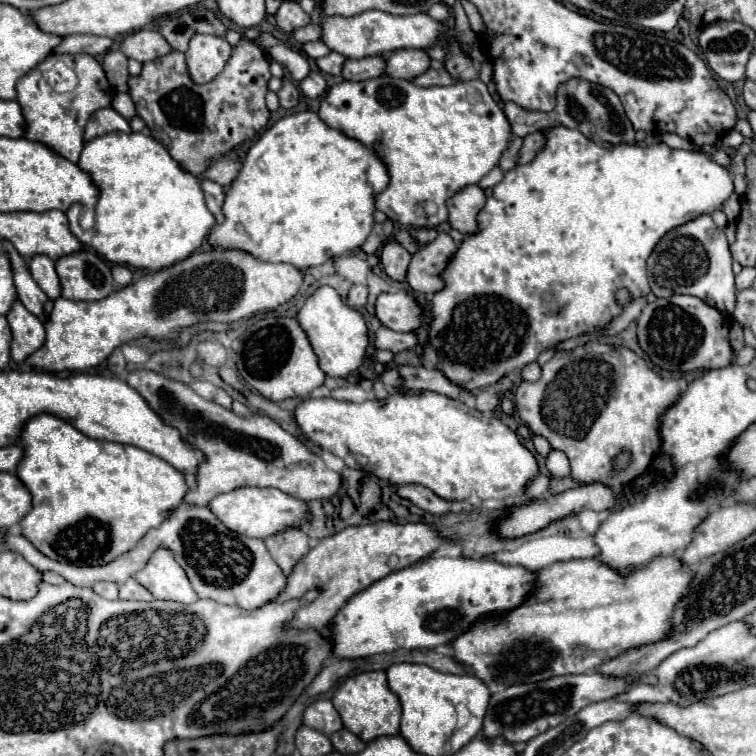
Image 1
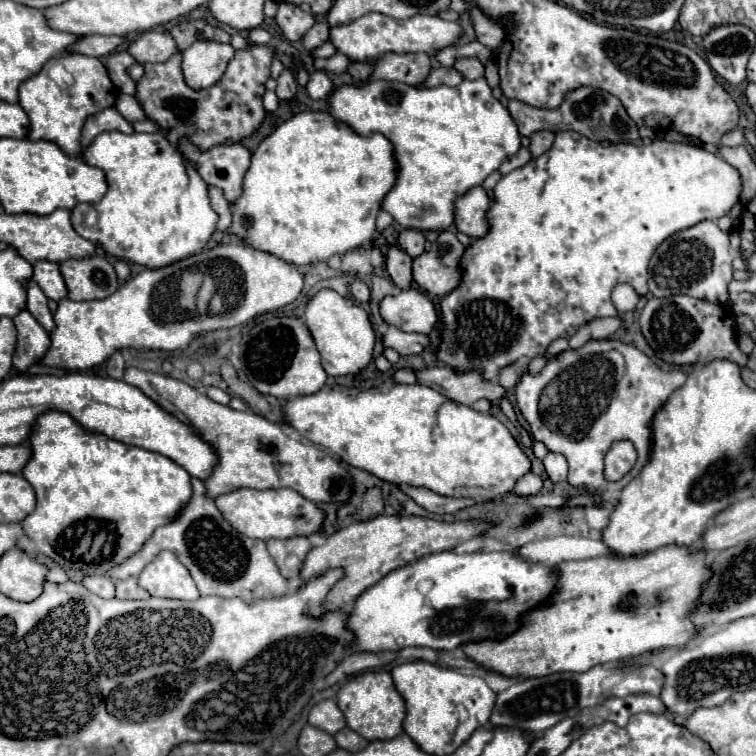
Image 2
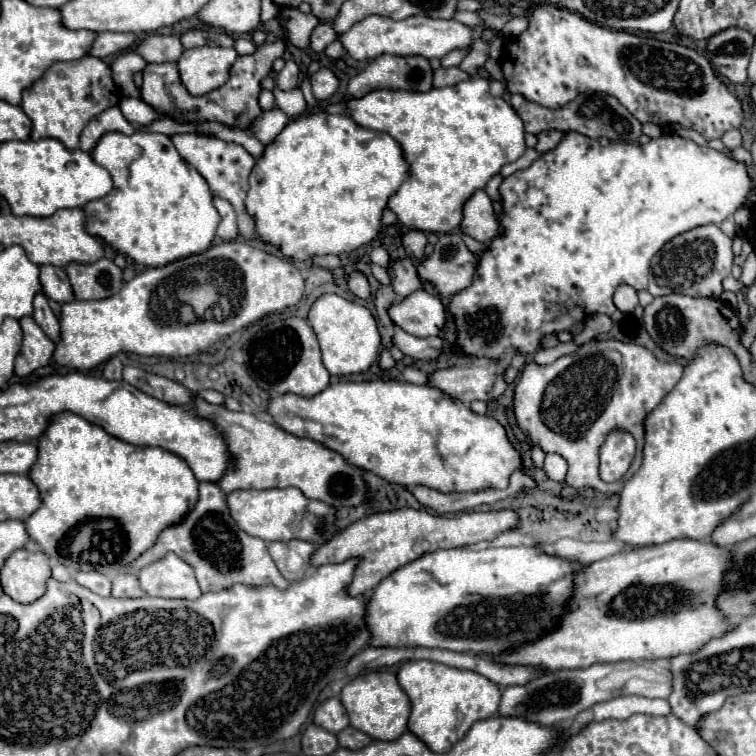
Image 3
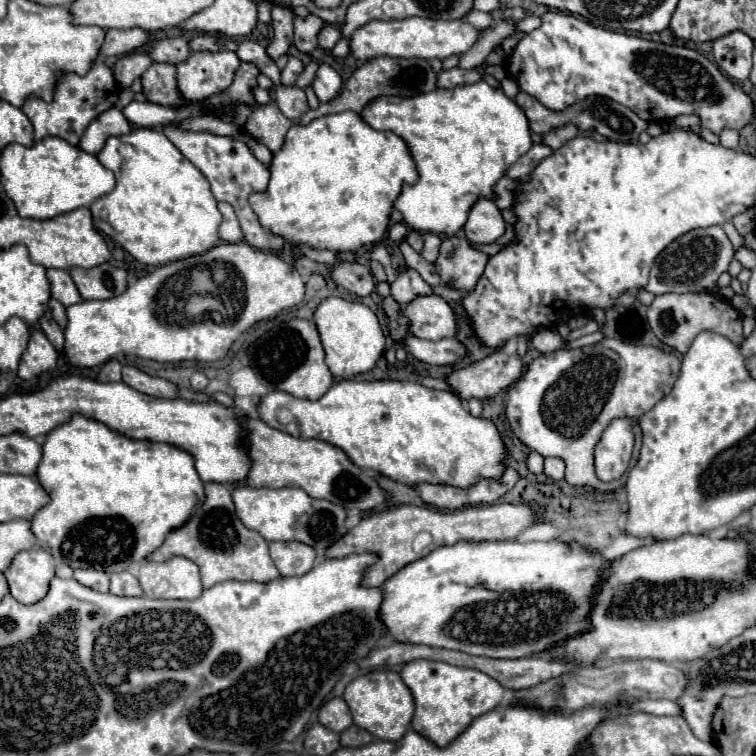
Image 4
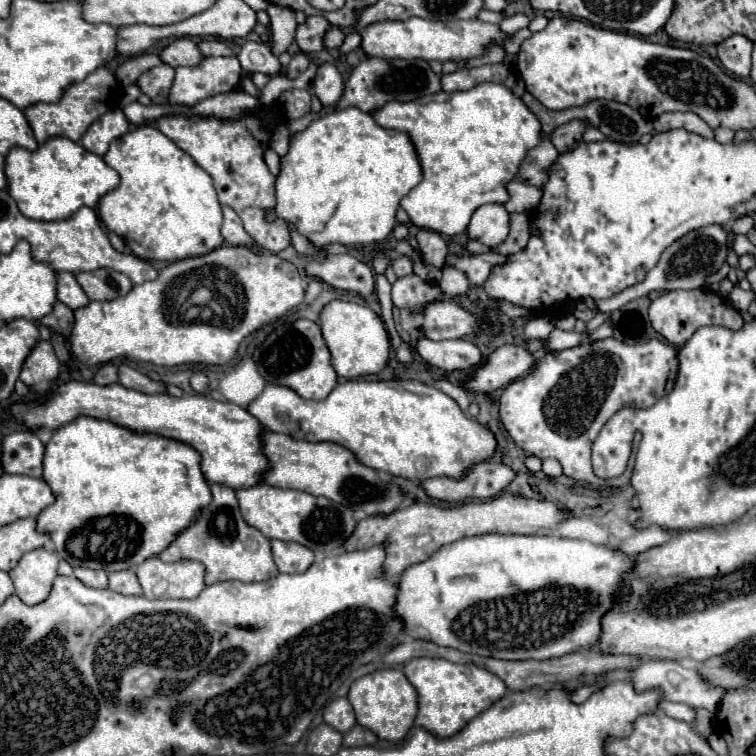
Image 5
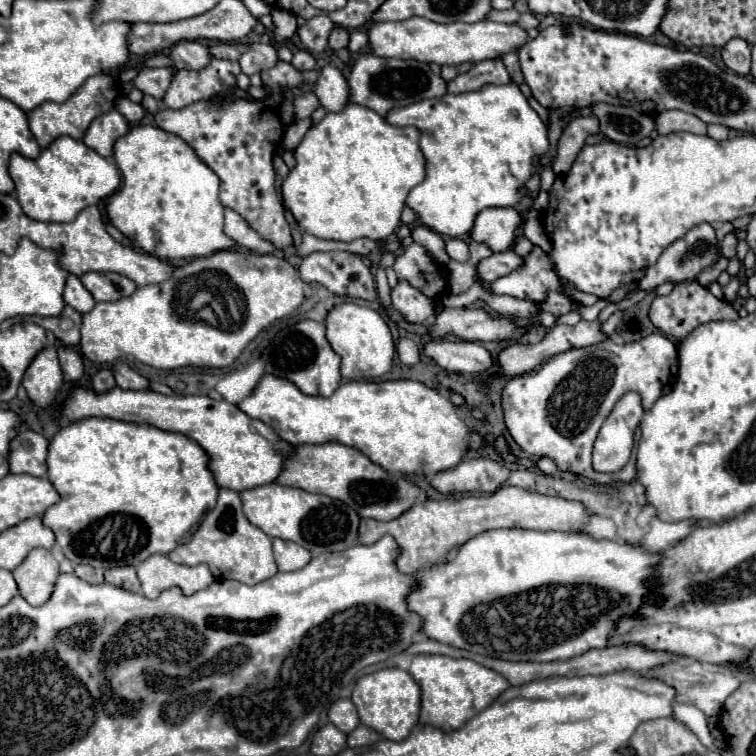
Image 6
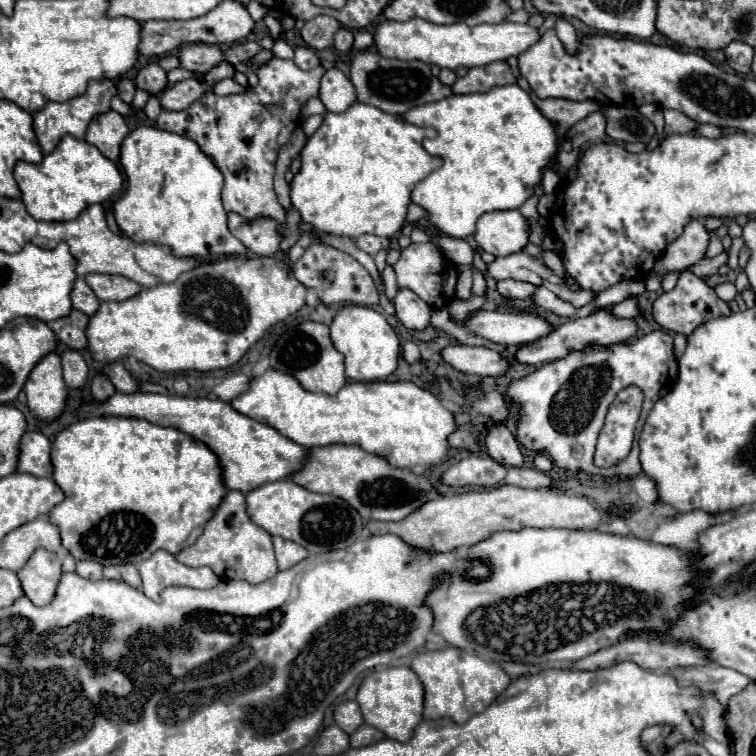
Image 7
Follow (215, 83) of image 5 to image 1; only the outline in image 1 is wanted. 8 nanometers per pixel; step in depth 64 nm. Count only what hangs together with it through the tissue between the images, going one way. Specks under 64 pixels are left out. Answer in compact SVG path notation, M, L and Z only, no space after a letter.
M196 34L186 50L186 64L192 82L206 84L212 82L226 66L232 54L232 46L220 36Z

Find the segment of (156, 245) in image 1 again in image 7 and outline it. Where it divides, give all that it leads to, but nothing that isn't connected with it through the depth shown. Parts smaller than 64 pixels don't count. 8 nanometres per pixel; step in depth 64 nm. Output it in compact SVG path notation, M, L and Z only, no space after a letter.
M138 126L124 138L120 152L120 164L128 176L128 190L116 200L114 216L120 230L134 242L156 242L172 246L176 256L198 256L198 258L222 258L246 254L244 244L234 238L226 224L226 210L222 208L222 172L214 160L200 150L200 146L186 138L154 126Z

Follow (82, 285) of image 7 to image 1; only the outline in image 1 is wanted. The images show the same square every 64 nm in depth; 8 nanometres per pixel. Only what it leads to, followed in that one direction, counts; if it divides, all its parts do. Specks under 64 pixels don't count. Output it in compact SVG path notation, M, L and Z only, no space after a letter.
M34 256L30 260L30 274L38 282L38 286L46 292L46 296L50 296L52 300L56 300L62 294L60 280L58 280L58 274L56 274L52 258L48 258L48 256Z

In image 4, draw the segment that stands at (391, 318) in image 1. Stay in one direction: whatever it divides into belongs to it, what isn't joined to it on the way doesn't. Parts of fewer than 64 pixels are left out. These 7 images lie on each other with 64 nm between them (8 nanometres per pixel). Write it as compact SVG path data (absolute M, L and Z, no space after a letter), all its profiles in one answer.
M420 296L408 306L402 306L404 314L410 318L410 334L426 340L452 338L458 332L456 314L452 306L440 296Z

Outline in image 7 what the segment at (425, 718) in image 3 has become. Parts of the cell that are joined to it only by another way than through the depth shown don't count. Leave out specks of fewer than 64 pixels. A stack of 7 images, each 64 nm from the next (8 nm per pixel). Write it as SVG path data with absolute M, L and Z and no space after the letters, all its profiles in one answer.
M448 646L444 650L424 650L414 656L410 668L424 684L424 718L452 718L466 722L472 714L484 712L512 682L512 678L500 668L498 662L488 662L476 656L472 650Z

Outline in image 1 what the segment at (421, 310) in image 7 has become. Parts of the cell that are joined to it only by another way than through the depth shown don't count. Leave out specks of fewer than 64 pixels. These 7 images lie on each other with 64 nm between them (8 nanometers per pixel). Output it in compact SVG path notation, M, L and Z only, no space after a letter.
M388 242L380 252L380 262L384 264L386 274L396 282L406 280L410 260L412 260L410 252L406 248L402 248L398 242Z

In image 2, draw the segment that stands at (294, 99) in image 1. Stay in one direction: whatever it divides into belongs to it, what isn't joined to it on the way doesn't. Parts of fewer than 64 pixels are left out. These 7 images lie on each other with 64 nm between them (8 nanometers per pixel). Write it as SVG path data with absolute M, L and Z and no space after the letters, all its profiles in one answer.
M284 68L280 78L278 78L278 88L276 88L276 94L280 100L290 100L296 96L296 74L292 68Z

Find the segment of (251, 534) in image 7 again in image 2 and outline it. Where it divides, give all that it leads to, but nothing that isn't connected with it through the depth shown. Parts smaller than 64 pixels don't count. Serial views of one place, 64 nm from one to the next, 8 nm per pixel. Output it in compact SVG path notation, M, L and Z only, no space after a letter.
M198 480L198 492L178 516L180 518L174 518L172 522L156 530L138 554L128 558L128 562L116 566L116 570L110 570L108 576L112 580L138 576L140 570L148 562L152 562L162 550L172 550L180 558L180 562L190 570L202 596L216 594L232 598L240 594L240 598L248 598L248 602L252 602L252 598L264 598L264 594L280 596L288 592L288 580L280 574L278 566L268 554L266 542L248 538L236 528L232 528L230 522L224 520L222 512L216 508L214 498L208 496L202 480Z

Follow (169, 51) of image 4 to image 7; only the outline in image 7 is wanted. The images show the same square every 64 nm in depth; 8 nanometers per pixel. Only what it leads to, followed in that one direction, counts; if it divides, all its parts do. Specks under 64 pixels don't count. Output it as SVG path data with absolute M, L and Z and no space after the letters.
M188 44L180 50L182 68L192 70L196 74L206 74L214 66L224 62L224 50L212 44Z

